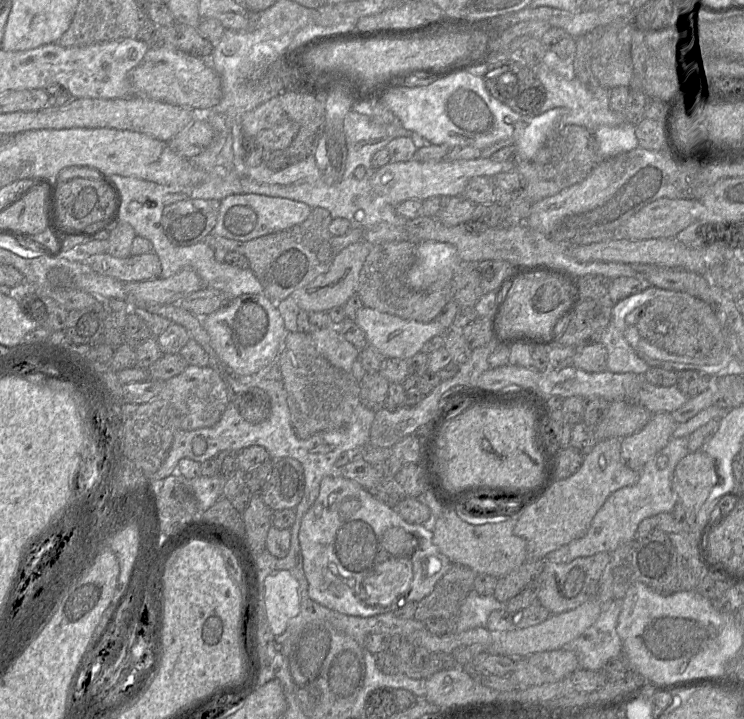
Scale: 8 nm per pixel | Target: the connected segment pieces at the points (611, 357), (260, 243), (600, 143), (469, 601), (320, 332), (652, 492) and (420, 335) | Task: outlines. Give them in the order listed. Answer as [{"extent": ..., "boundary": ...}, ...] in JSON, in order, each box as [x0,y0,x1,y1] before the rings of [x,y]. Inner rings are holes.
[{"extent":[600,286,678,374],"boundary":[[[648,286],[642,292],[616,303],[613,308],[611,322],[600,338],[600,342],[607,350],[607,370],[613,373],[645,374],[650,366],[641,358],[625,337],[626,317],[634,309],[657,296],[673,295],[678,294],[667,290],[659,291],[655,287]]]},{"extent":[207,207,363,302],"boundary":[[[314,207],[303,222],[278,232],[248,241],[233,240],[212,232],[207,242],[214,250],[235,251],[244,255],[248,259],[250,270],[263,286],[264,293],[278,302],[325,273],[335,256],[345,247],[363,240],[362,229],[352,228],[342,236],[332,235],[329,231],[332,219],[327,209]]]},{"extent":[593,122,639,159],"boundary":[[[629,122],[616,126],[600,126],[594,130],[593,140],[597,144],[600,156],[604,159],[639,147],[635,125]]]},{"extent":[455,589,505,632],"boundary":[[[472,589],[461,606],[455,632],[486,627],[491,612],[504,608],[505,603],[499,602],[494,595],[481,596]]]},{"extent":[309,325,359,372],"boundary":[[[330,325],[315,329],[309,335],[318,352],[333,366],[351,372],[352,364],[357,360],[359,350],[340,334],[337,326]]]},{"extent":[545,437,688,563],"boundary":[[[672,437],[667,445],[644,465],[635,485],[621,488],[607,498],[584,536],[552,551],[545,557],[545,561],[567,563],[599,552],[611,553],[620,545],[632,542],[641,521],[673,510],[677,499],[671,486],[672,476],[678,462],[688,453],[688,437]]]},{"extent":[355,306,447,360],"boundary":[[[366,306],[358,310],[355,322],[365,333],[370,346],[376,348],[386,358],[399,358],[404,360],[408,360],[421,352],[423,345],[428,340],[437,335],[444,334],[447,331],[436,320],[424,323],[410,319],[402,319]]]}]

